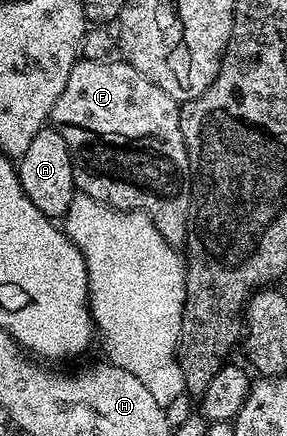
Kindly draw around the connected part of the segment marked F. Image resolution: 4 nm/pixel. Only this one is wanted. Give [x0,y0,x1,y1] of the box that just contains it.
[49,58,191,248]

